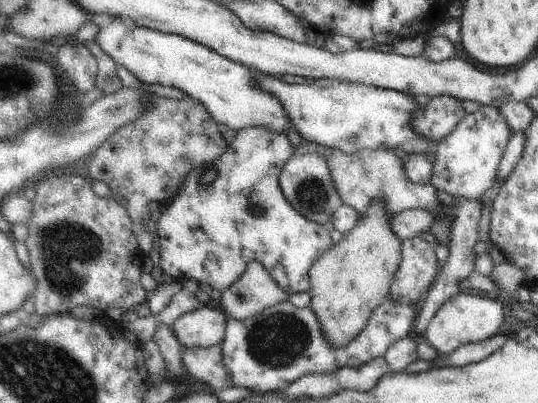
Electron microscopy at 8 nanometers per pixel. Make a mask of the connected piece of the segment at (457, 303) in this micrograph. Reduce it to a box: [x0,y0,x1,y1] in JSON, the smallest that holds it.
[422,293,504,354]

